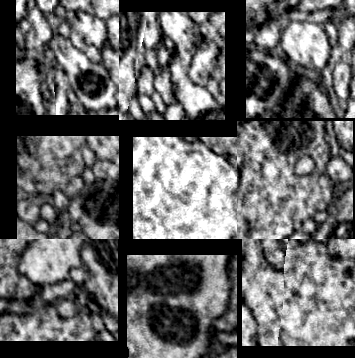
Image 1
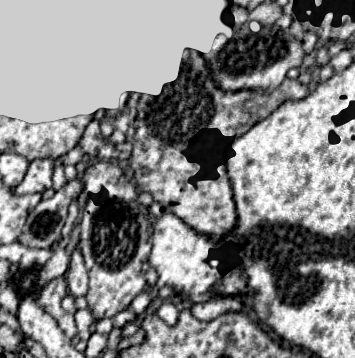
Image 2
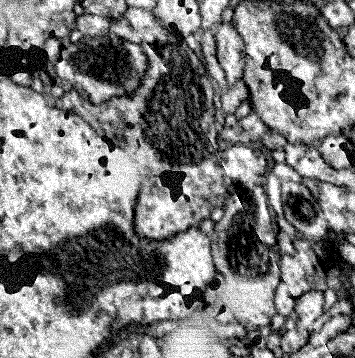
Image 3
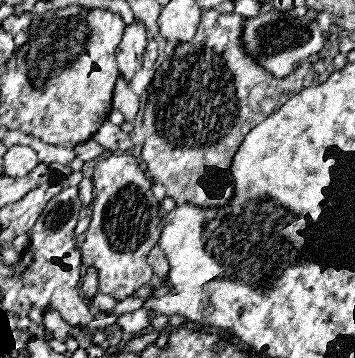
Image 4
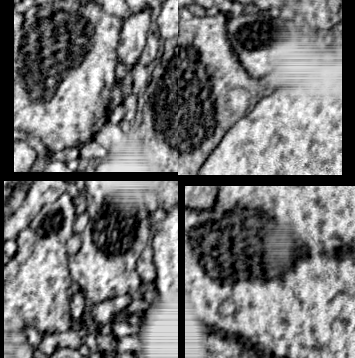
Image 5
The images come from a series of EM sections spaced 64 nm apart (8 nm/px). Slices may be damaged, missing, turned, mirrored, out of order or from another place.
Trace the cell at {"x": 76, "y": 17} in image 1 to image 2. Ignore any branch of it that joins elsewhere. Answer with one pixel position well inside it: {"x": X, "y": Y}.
{"x": 37, "y": 178}

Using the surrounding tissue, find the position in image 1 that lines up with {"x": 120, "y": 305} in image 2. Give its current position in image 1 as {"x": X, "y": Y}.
{"x": 112, "y": 304}

